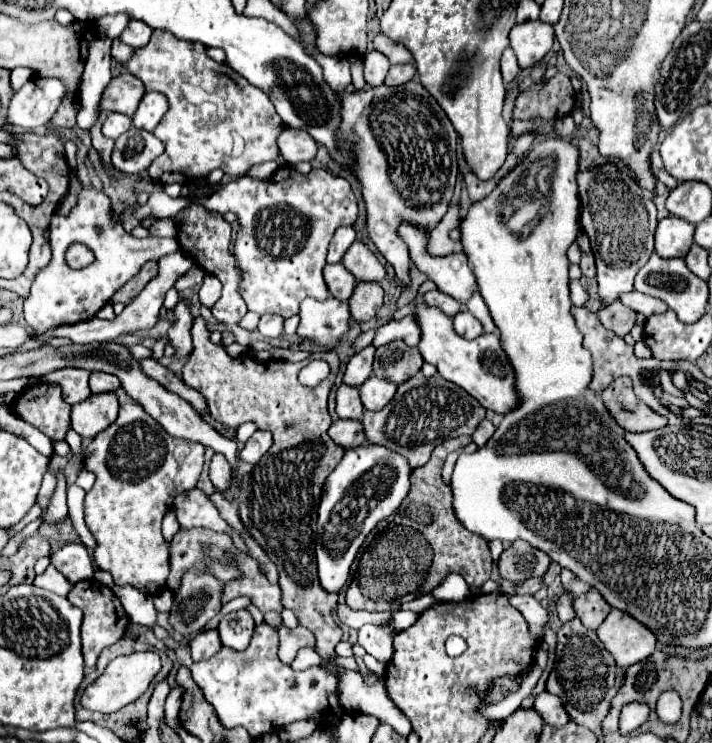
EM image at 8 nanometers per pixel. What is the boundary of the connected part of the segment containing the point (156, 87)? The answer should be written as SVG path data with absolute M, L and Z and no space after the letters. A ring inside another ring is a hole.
M153 31L151 41L149 41L145 47L135 49L133 55L131 55L127 61L123 61L121 65L123 65L129 73L133 73L135 77L139 77L139 79L143 81L143 85L145 85L147 91L159 91L159 93L163 93L163 95L169 99L169 111L167 111L167 115L161 119L161 123L157 125L157 129L153 131L155 137L161 139L161 141L165 143L165 153L163 153L159 159L155 159L155 161L151 163L151 167L147 169L151 179L155 179L155 181L159 181L159 183L181 183L181 185L185 185L185 183L191 183L191 181L195 181L195 179L207 177L213 169L221 169L221 171L223 171L225 175L229 175L229 177L243 177L253 165L259 165L259 163L265 163L265 161L273 161L273 159L277 159L279 149L277 149L275 139L277 139L277 135L283 131L283 121L277 117L277 111L275 111L273 103L269 101L269 97L267 97L259 87L247 83L247 79L243 79L239 73L235 73L229 65L213 61L213 59L207 55L207 51L205 51L205 47L203 47L201 43L183 43L183 39L175 39L175 35L167 35L167 31ZM187 87L191 87L191 89L199 89L199 91L201 91L201 95L199 95L197 101L187 96Z

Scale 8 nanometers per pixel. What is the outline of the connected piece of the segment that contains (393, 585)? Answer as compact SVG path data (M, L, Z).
M469 435L447 439L447 443L435 447L425 467L413 469L409 495L403 499L401 507L387 521L387 525L383 525L383 529L377 527L363 545L357 573L345 593L345 601L351 609L395 611L399 609L399 599L409 593L415 593L415 597L419 593L431 593L449 573L459 573L471 587L481 587L491 577L493 559L489 553L489 543L461 527L453 513L451 487L441 479L441 469L447 455L469 443Z

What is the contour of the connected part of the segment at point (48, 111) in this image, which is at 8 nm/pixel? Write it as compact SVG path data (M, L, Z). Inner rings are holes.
M33 79L25 83L11 99L7 123L19 129L33 129L49 123L63 99L63 83L59 79Z

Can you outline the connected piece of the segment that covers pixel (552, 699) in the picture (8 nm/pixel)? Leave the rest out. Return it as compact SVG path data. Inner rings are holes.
M543 691L541 695L537 695L533 707L543 717L543 721L553 725L553 727L561 727L563 723L569 721L569 715L567 715L567 711L563 707L563 701L553 693Z

